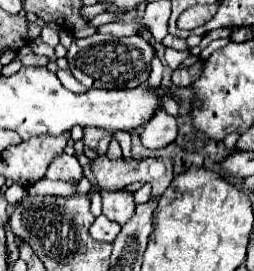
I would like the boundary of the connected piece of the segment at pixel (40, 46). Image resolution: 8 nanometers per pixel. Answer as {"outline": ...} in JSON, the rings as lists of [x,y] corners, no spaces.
{"outline":[[[40,36],[30,41],[29,46],[36,55],[47,56],[54,62],[57,60],[54,48],[45,43]]]}

